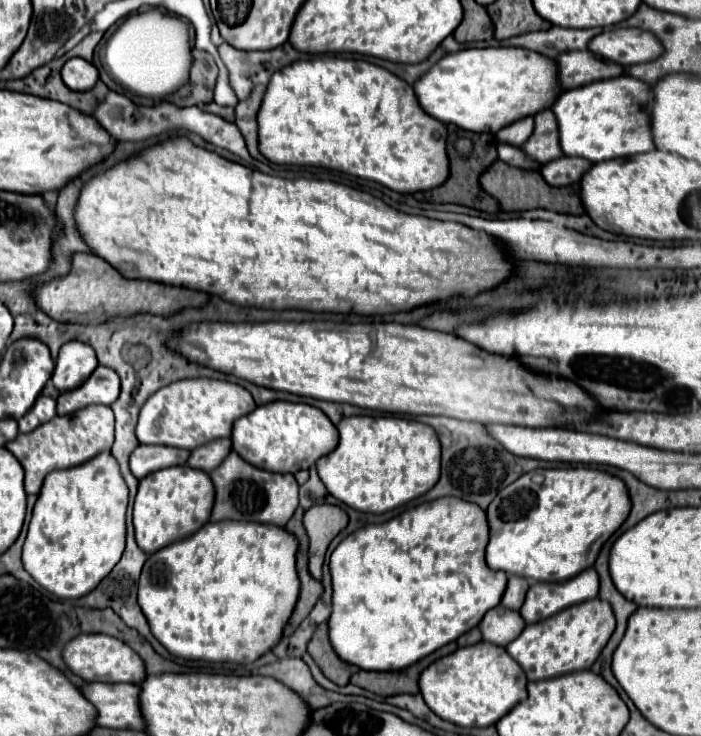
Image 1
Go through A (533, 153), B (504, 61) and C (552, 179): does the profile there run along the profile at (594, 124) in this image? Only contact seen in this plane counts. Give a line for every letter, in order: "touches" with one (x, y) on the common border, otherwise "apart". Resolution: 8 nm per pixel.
A: touches (557, 131)
B: touches (555, 100)
C: touches (580, 157)

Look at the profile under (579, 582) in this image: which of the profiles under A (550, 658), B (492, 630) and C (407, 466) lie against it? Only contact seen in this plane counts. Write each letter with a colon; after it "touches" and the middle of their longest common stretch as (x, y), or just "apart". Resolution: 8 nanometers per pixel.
A: touches (561, 610)
B: touches (522, 618)
C: apart

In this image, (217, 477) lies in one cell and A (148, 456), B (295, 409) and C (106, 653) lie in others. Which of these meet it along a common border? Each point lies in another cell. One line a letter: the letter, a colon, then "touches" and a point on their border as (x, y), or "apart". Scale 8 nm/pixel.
A: apart
B: touches (258, 466)
C: apart

